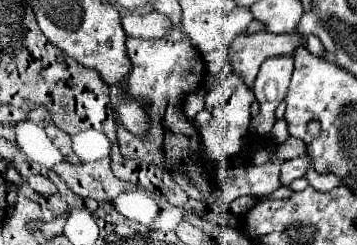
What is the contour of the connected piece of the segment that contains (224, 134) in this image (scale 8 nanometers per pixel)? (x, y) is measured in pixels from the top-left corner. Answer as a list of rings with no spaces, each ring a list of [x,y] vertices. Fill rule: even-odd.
[[[234,72],[220,79],[213,89],[207,91],[205,109],[213,115],[213,121],[209,123],[209,127],[203,127],[199,131],[199,135],[203,137],[203,155],[207,155],[207,159],[227,161],[227,159],[231,159],[231,155],[235,155],[237,151],[243,149],[243,139],[245,139],[245,135],[249,131],[249,123],[251,123],[249,109],[254,100],[253,91]]]

